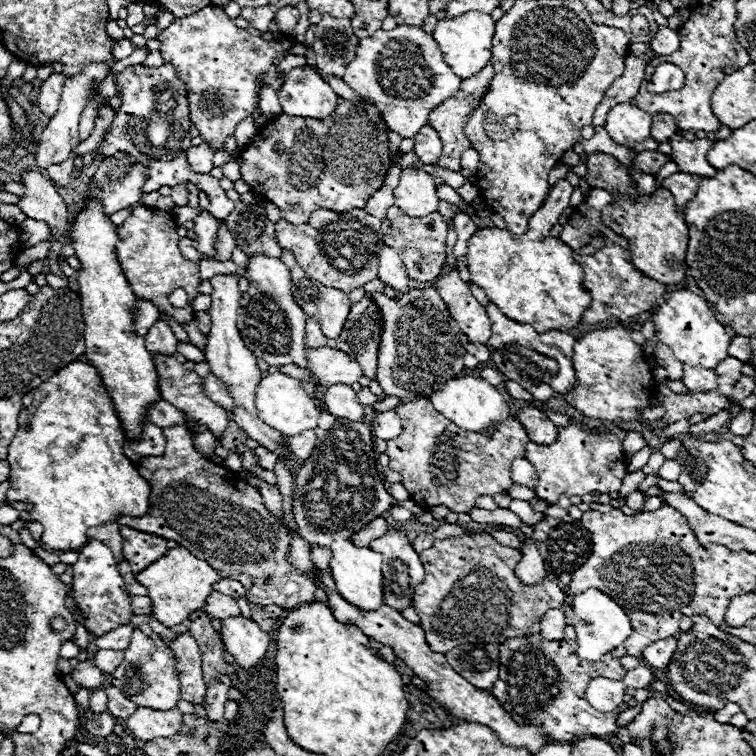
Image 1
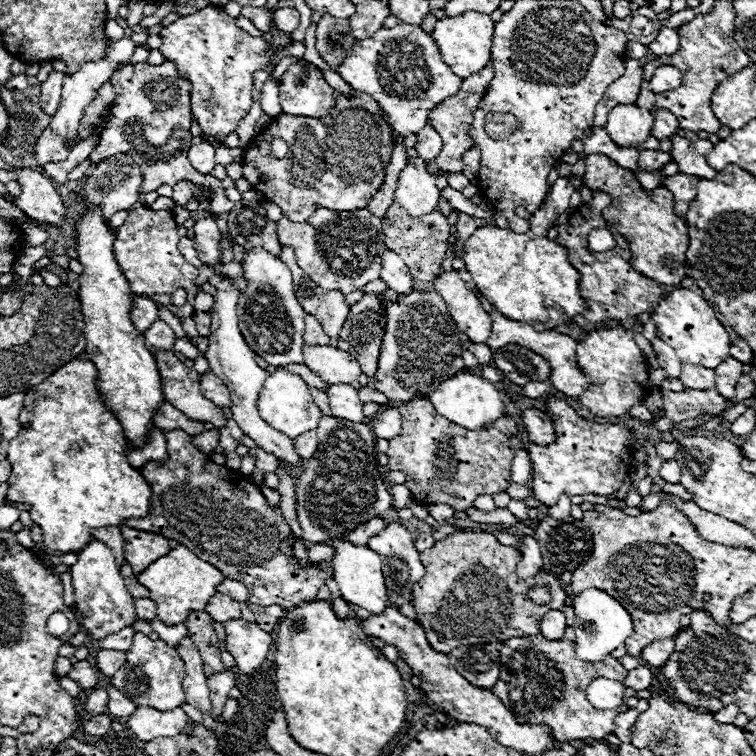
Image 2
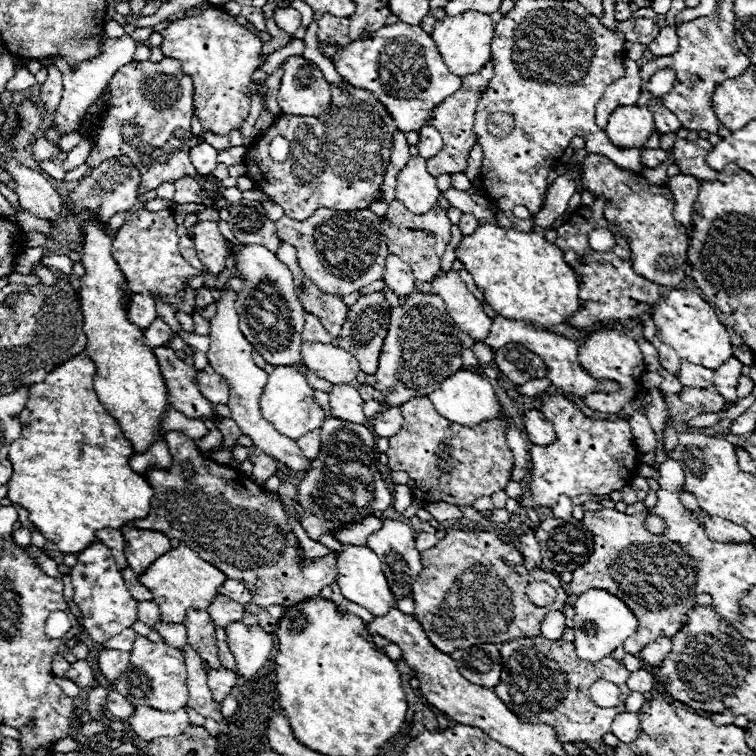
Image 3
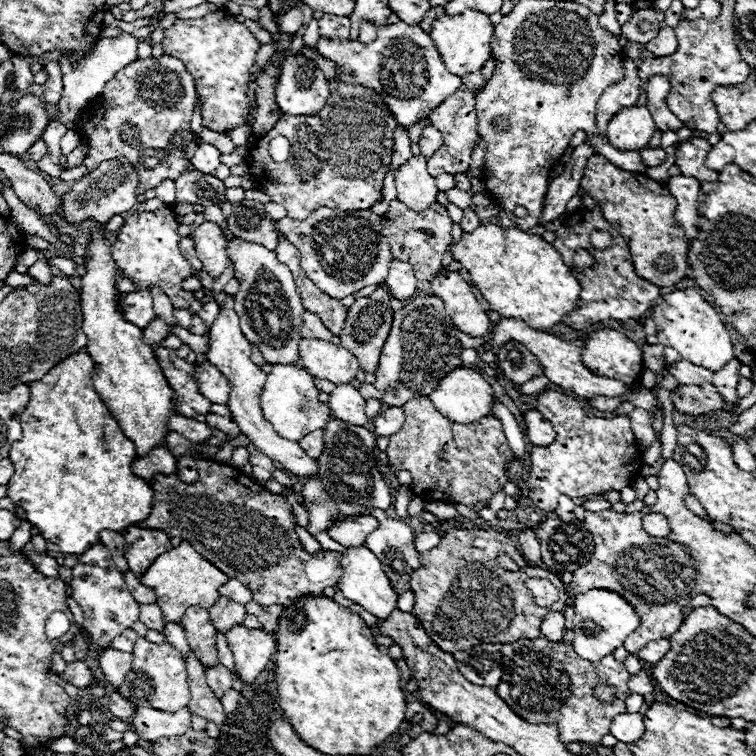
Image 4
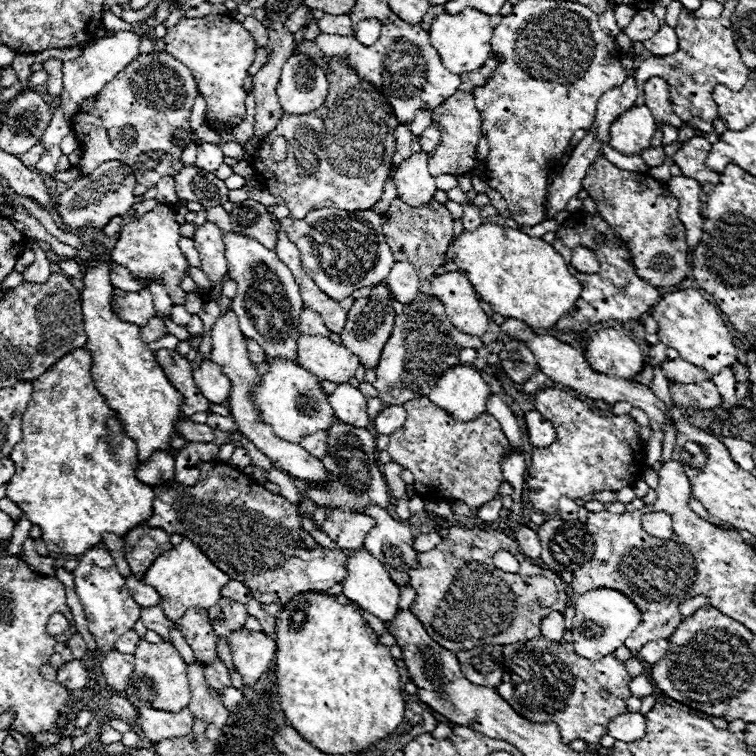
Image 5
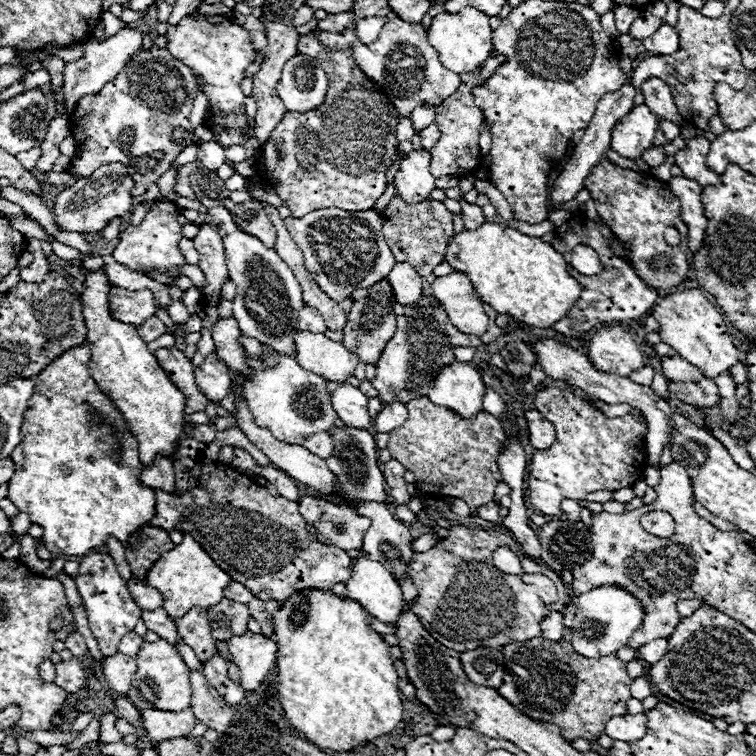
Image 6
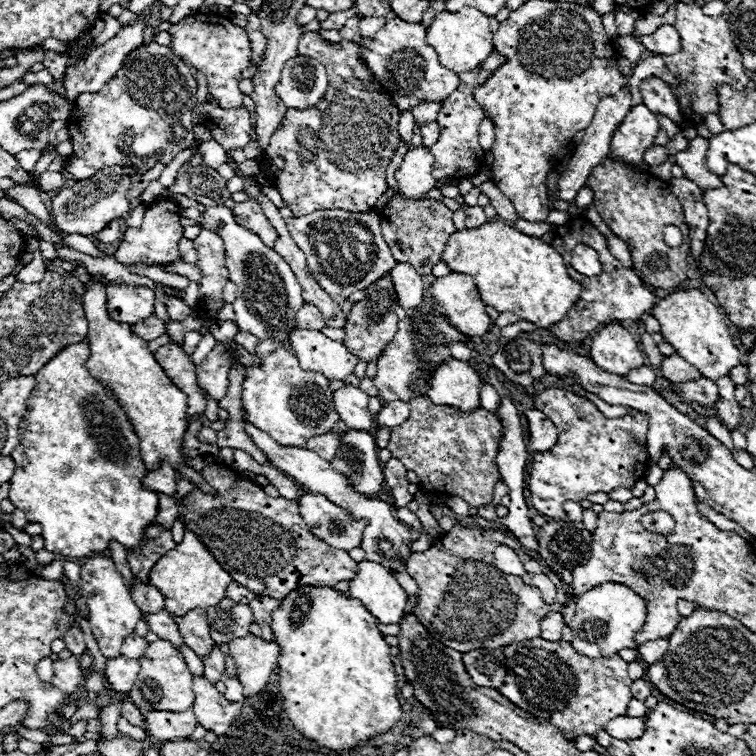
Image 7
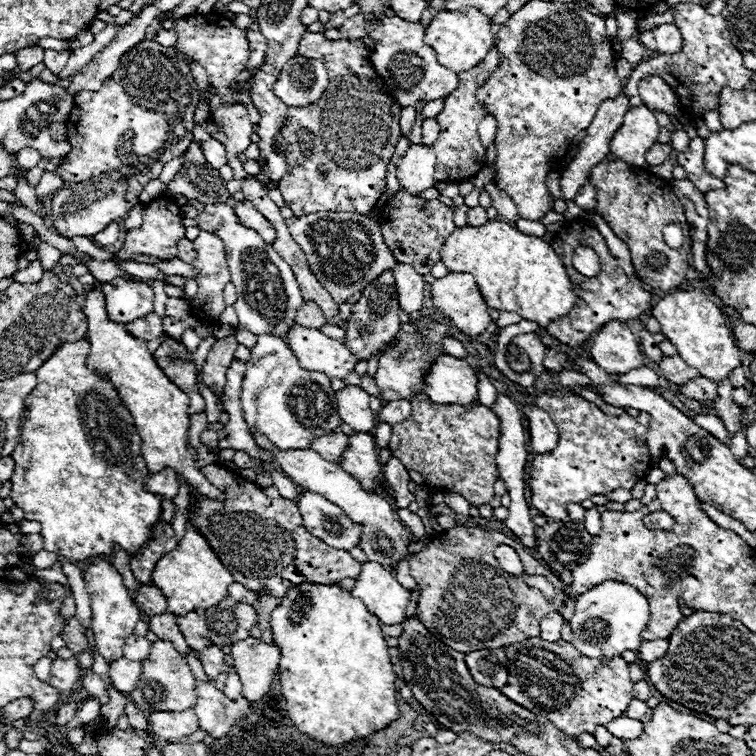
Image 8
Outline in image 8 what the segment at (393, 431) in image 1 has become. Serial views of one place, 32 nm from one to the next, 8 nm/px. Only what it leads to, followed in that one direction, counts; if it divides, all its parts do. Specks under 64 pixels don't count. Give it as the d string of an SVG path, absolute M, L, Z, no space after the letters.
M394 400L388 402L380 412L378 412L378 422L386 422L390 426L400 424L402 420L406 420L412 412L412 406L408 400Z

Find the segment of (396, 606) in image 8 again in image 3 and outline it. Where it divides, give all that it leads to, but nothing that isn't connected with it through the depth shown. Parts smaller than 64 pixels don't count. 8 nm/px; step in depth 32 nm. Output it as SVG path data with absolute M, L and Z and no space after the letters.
M340 544L342 550L338 552L338 586L340 586L340 592L346 600L366 608L368 612L372 612L374 616L382 616L386 614L392 606L394 606L394 600L392 600L392 592L388 588L388 582L386 582L386 576L382 572L382 562L380 558L370 550L370 548L356 548L352 544Z

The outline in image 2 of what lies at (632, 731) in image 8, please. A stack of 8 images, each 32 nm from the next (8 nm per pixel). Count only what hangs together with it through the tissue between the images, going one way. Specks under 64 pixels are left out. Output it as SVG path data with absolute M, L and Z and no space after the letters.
M626 710L622 714L616 716L614 720L614 736L618 736L622 742L630 742L632 734L630 734L630 726L636 722L640 710Z

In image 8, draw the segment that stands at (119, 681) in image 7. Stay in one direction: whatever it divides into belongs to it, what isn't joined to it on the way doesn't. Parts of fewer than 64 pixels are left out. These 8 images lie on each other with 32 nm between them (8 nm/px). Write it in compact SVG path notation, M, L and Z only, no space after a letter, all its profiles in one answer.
M122 658L122 660L114 660L108 664L108 674L110 674L114 688L124 694L130 694L136 688L140 672L142 672L142 664L134 660Z

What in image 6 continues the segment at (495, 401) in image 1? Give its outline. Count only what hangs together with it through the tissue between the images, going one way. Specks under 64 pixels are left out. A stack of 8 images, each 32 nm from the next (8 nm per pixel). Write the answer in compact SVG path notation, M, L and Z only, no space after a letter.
M454 362L438 372L428 398L438 406L450 408L456 416L472 418L484 410L484 394L486 384L480 372L464 362Z

